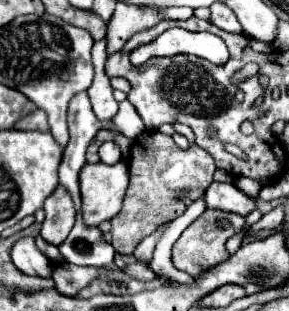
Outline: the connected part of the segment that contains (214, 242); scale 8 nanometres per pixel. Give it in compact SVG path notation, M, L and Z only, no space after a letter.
M207 208L191 226L187 226L183 230L179 240L175 242L175 246L173 246L173 264L175 264L175 268L191 274L193 278L199 278L209 268L215 268L217 264L227 260L230 257L226 248L227 238L233 236L235 232L239 232L243 228L243 222L245 222L243 216Z

